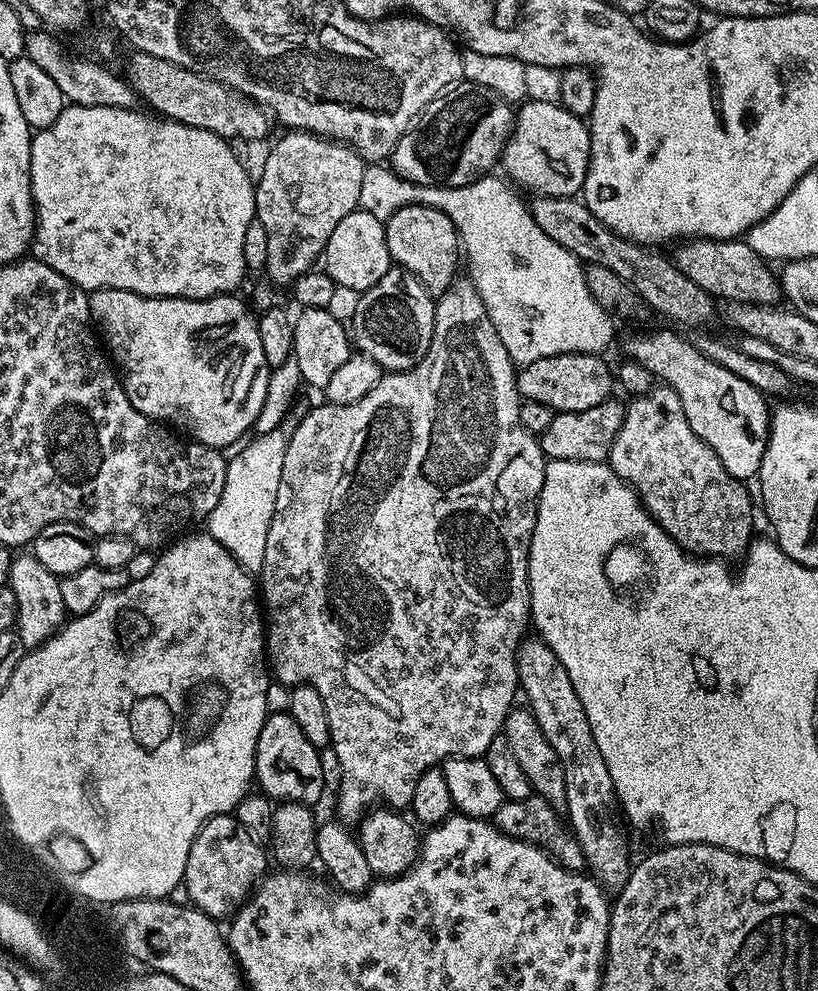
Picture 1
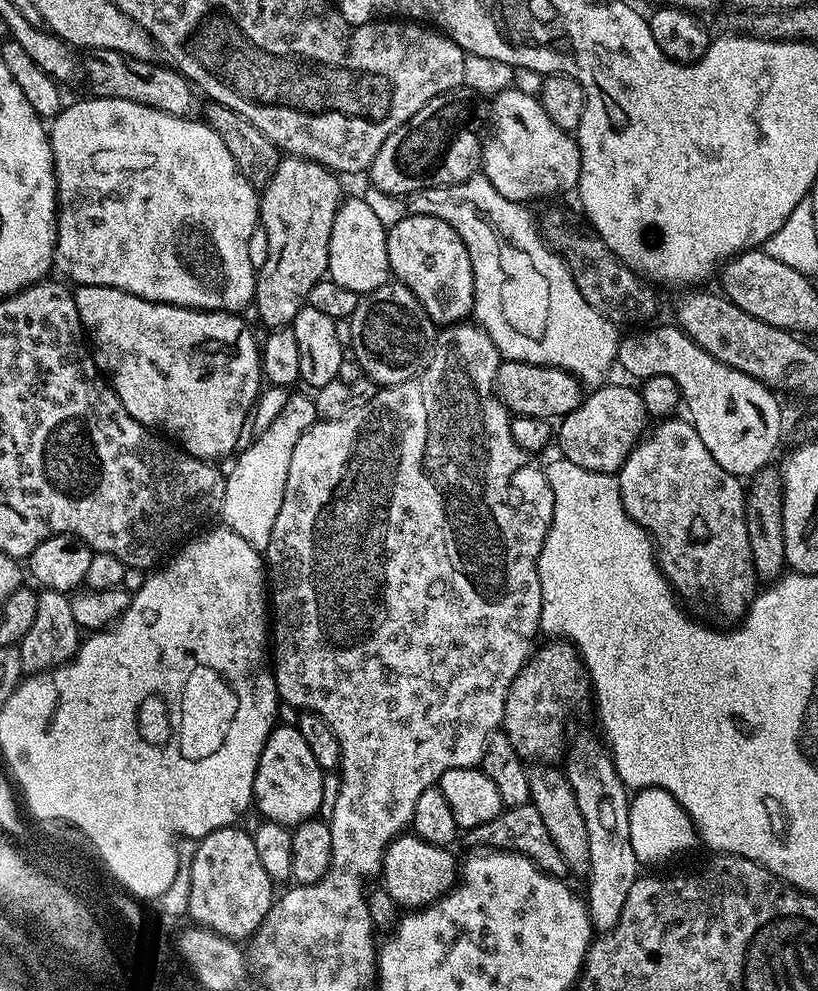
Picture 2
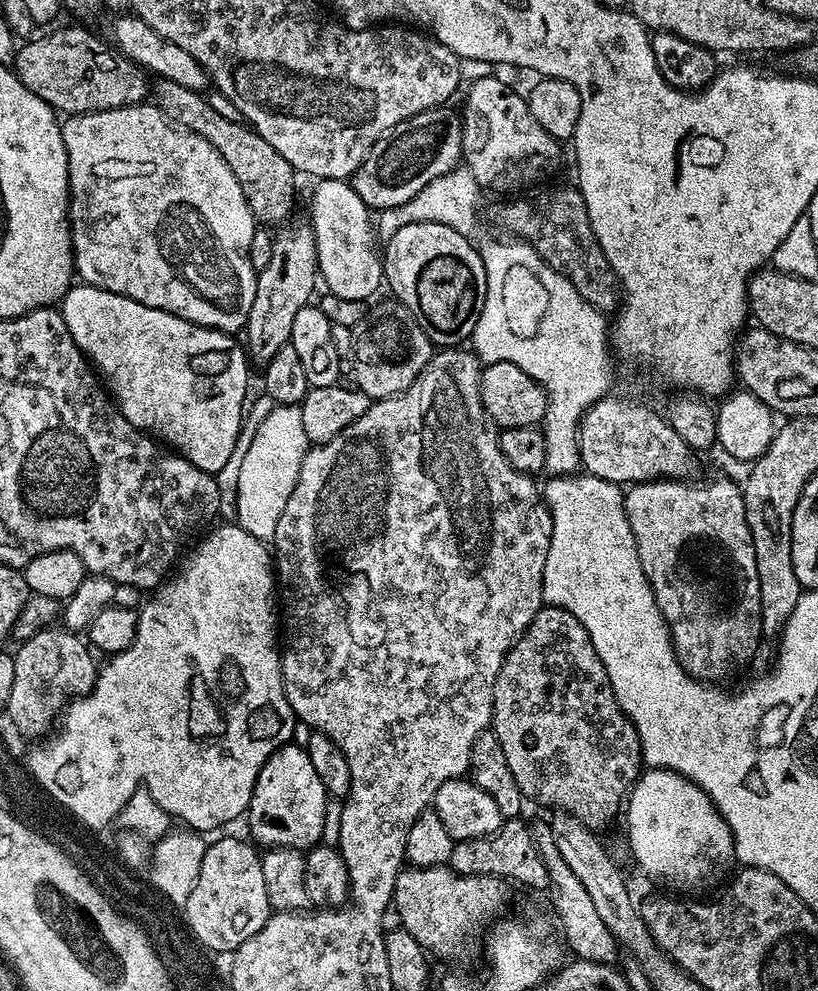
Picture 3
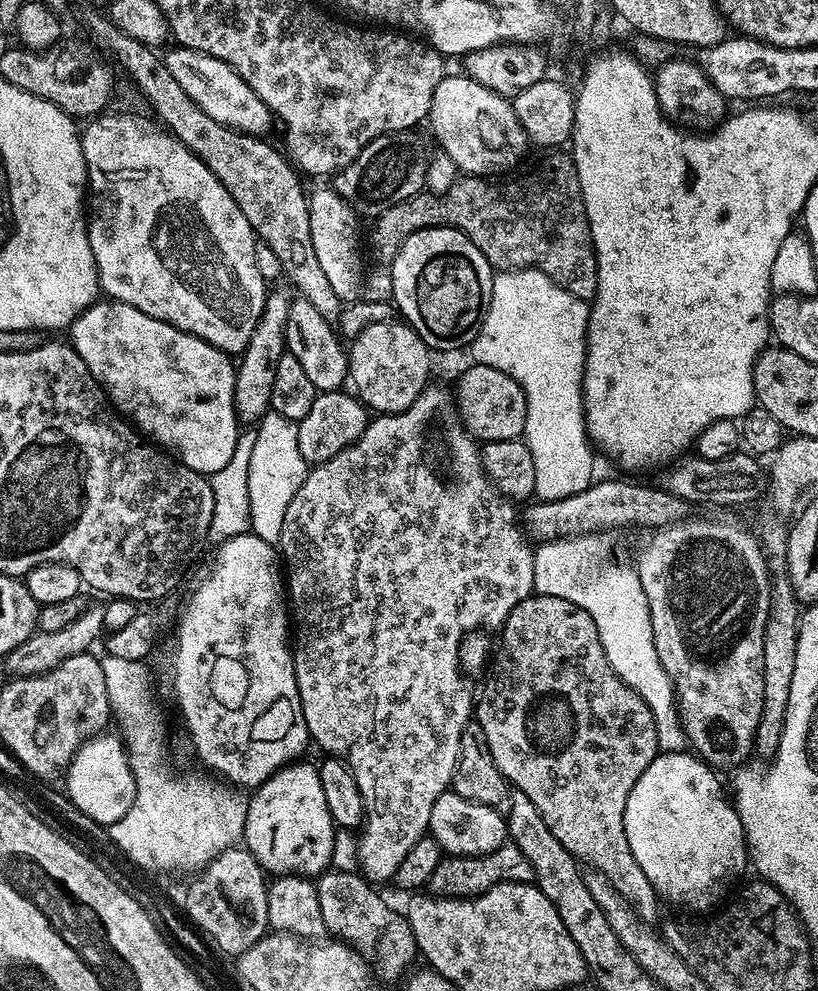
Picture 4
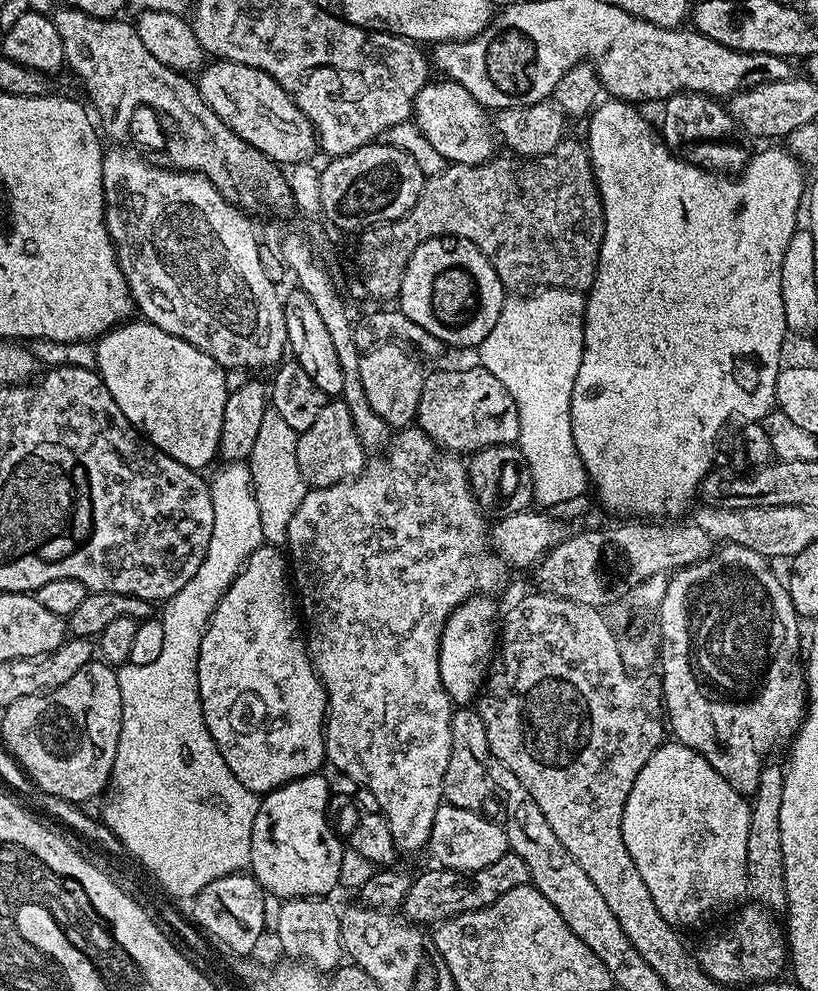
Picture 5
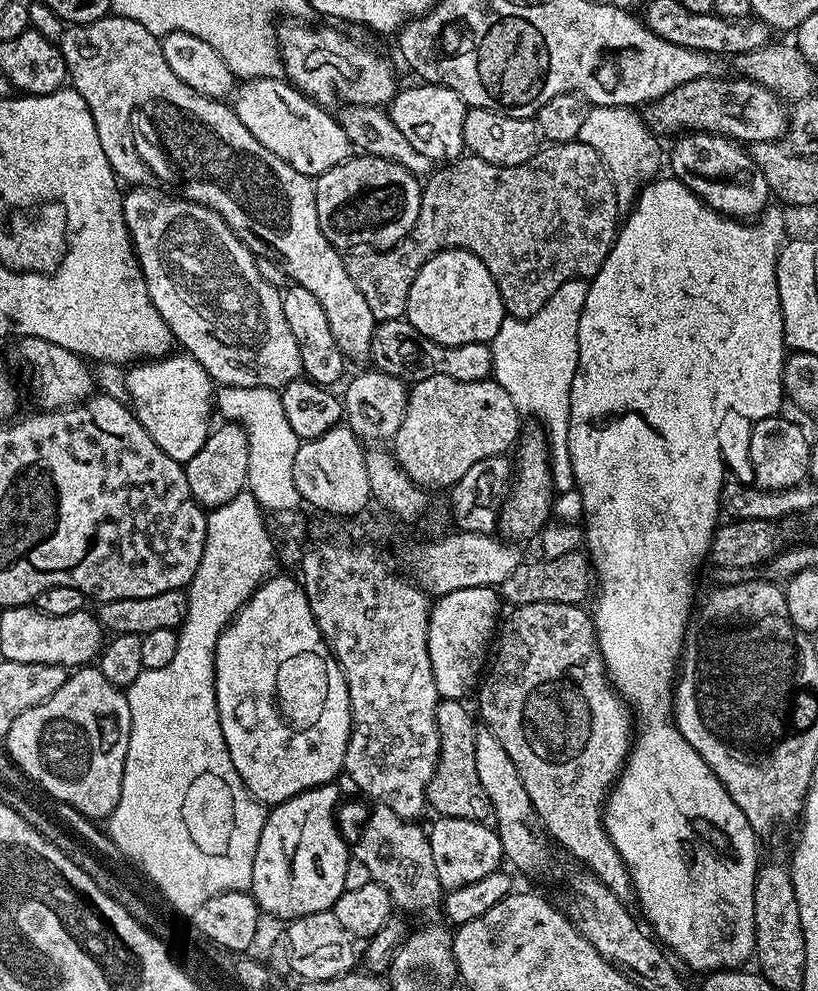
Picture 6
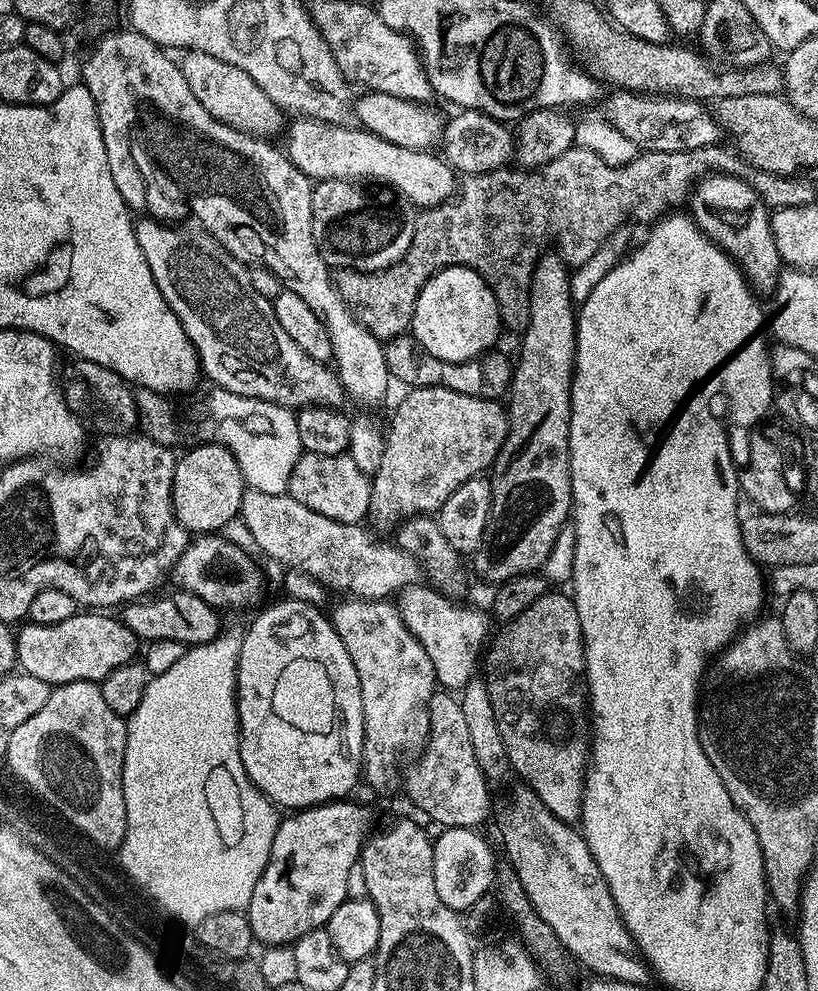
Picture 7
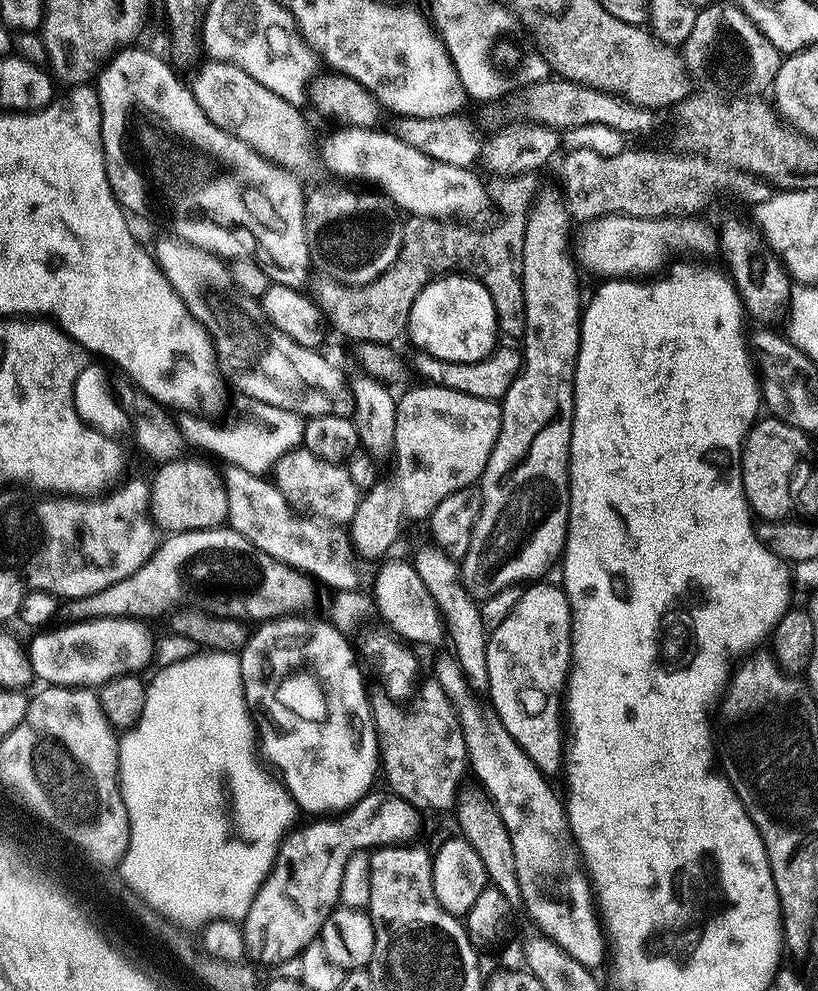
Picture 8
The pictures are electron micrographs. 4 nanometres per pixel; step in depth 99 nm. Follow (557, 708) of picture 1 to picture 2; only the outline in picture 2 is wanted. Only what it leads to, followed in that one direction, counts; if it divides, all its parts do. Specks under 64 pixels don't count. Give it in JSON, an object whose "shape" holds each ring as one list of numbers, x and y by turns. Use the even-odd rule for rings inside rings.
{"shape":[[580,732,573,740,571,737,567,741,566,775,574,790,574,798,578,798,578,810,582,810,582,818,586,821,586,835,590,838,590,862,586,873,589,884,588,892,586,891,588,916,592,920,593,929,603,934,612,932,614,926,618,926,622,906,626,906,630,886,636,884,642,865,630,842,629,789,621,782,601,737,596,736,590,732]]}

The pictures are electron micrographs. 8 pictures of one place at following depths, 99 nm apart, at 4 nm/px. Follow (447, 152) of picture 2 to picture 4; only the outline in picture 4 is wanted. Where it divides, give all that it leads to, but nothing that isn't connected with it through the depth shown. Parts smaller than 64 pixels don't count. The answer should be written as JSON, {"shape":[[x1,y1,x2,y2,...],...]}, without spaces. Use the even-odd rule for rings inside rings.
{"shape":[[419,131,388,132,374,138,342,172,335,173,334,189,361,217,375,218,403,200,417,195,428,178,430,151]]}

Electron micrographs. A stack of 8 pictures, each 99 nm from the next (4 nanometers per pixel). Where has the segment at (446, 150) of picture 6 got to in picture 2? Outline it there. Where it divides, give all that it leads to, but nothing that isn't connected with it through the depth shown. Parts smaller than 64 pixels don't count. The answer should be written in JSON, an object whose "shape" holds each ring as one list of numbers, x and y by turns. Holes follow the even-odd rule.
{"shape":[[508,87,501,92,493,95,490,100,490,127,487,129,486,135,482,140,480,150,480,166,482,174,490,182,490,186,494,186,494,190,498,190,498,194,502,194,502,198,510,198,511,200,519,200,521,202,529,202,528,200,540,200,543,196,552,196,555,192,564,192,567,188,575,189,580,182,580,146,576,142,573,133,562,130,558,126,554,126,554,122,550,122,550,114,546,114,546,110,542,110,539,99,530,94,522,94,522,90,514,87]]}

